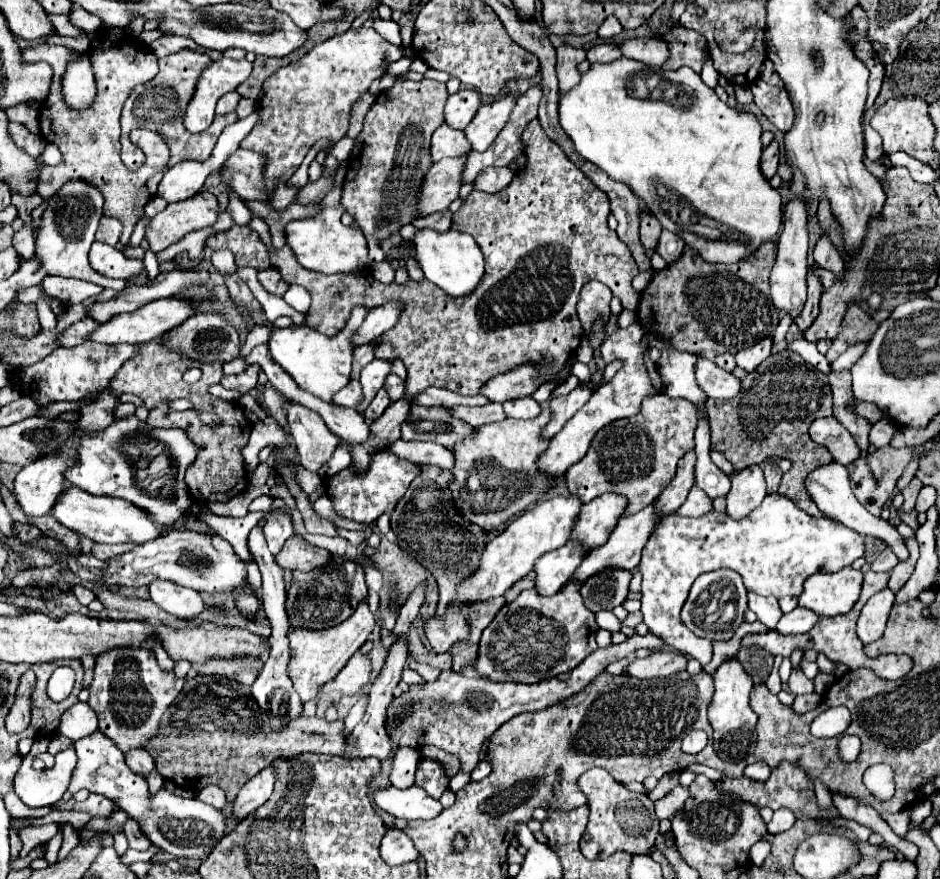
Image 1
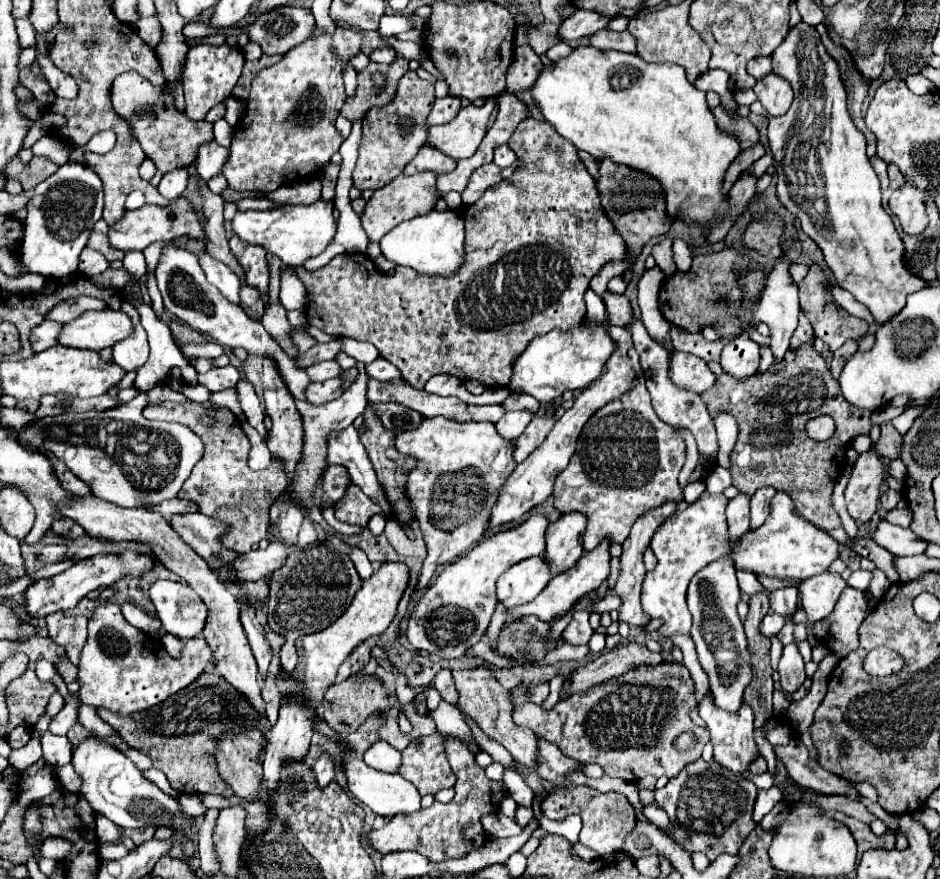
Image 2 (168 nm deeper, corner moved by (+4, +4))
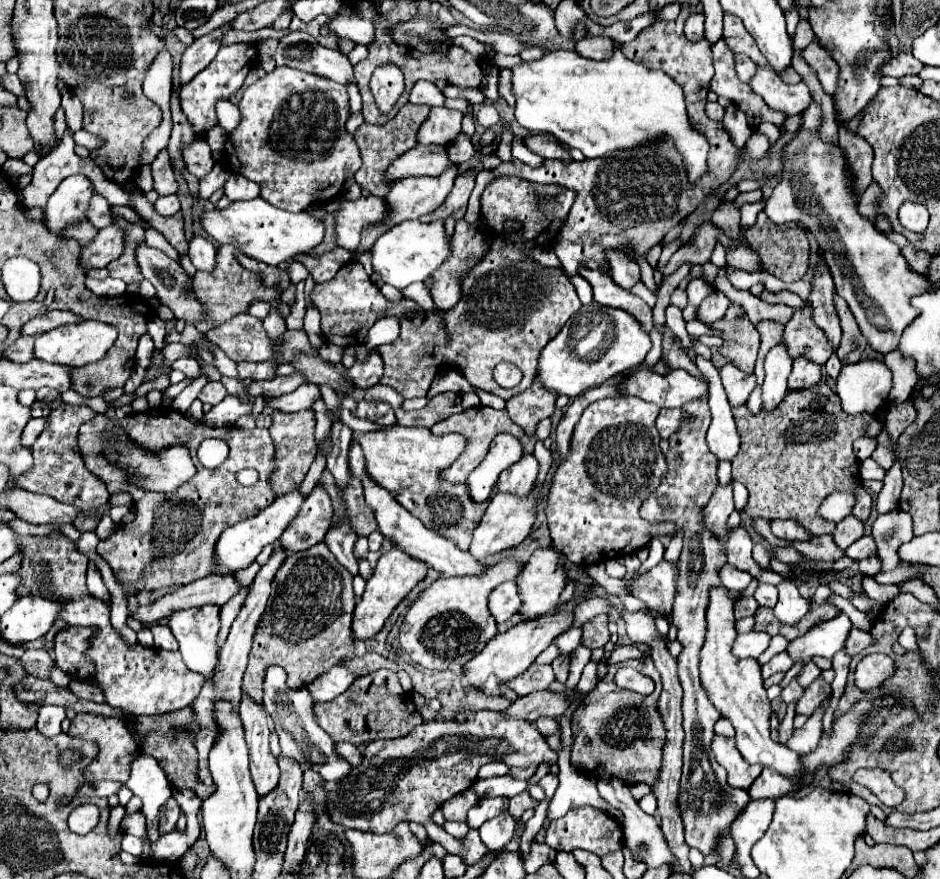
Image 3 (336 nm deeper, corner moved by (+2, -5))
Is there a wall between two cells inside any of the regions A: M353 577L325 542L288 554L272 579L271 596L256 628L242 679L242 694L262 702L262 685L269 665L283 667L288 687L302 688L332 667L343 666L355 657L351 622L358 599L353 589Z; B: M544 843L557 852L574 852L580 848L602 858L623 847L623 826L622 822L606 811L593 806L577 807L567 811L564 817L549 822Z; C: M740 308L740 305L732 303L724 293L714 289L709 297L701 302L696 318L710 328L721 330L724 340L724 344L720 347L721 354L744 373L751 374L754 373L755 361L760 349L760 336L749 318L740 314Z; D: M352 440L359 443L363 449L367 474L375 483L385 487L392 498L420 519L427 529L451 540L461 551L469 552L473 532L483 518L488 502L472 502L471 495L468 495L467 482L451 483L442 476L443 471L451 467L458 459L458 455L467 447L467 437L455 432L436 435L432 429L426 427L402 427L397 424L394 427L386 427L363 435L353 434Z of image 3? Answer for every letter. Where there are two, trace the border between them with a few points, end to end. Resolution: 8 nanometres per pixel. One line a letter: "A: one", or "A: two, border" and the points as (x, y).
A: one
B: one
C: two, border (732, 303), (719, 320), (713, 321), (709, 325)
D: one

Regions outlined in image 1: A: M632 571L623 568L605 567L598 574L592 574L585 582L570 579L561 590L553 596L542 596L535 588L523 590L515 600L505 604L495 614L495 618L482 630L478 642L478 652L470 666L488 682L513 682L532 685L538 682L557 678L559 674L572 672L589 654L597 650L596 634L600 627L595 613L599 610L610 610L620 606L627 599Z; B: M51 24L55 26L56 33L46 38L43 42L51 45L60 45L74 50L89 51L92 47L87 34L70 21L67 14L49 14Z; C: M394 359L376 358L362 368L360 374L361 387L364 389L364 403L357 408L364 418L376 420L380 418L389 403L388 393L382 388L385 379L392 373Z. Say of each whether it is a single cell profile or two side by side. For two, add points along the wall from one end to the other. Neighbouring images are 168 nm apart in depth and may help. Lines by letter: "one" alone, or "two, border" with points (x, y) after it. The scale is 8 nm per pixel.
A: two, border (582, 583), (579, 588), (580, 595), (583, 602), (594, 613)
B: two, border (56, 33), (71, 36), (84, 33)
C: two, border (381, 387), (370, 400), (363, 413)

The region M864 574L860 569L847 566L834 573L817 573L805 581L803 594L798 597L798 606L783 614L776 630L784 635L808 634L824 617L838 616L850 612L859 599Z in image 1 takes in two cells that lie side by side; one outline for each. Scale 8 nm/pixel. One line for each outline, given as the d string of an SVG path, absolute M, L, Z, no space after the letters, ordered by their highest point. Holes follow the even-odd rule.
M847 566L834 573L817 573L805 581L798 606L824 617L850 612L859 599L864 574Z
M796 606L788 614L783 614L776 630L784 635L808 634L821 620L824 620L824 616L817 614L817 612L813 612L809 608Z

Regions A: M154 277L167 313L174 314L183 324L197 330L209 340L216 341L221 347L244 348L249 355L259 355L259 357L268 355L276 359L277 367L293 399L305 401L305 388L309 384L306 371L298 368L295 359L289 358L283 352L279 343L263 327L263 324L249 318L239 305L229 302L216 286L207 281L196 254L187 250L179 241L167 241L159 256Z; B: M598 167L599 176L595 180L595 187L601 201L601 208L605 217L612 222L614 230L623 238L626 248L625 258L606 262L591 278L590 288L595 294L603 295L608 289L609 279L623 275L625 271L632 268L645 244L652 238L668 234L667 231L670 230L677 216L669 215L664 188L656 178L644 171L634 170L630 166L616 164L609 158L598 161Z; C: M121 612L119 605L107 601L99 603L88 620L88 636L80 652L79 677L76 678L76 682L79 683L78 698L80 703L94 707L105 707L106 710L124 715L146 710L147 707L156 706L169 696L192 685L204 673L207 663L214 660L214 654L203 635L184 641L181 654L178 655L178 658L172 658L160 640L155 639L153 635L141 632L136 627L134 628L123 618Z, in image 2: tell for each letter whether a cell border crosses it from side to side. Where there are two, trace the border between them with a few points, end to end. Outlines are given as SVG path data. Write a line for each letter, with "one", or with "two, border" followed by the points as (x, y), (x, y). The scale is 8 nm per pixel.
A: one
B: one
C: one

